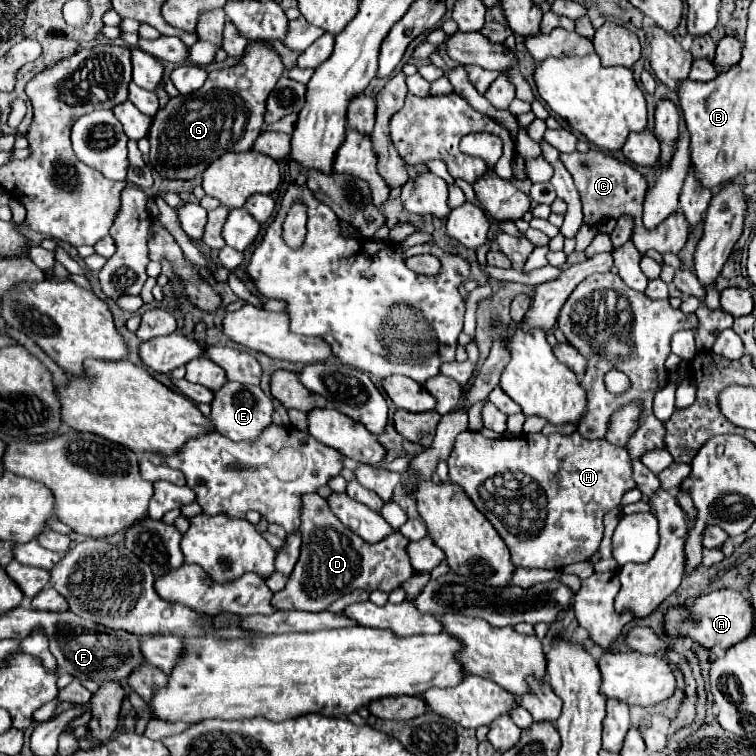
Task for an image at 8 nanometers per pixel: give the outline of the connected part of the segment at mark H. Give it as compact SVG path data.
M463 431L461 435L457 435L457 441L453 445L453 453L449 455L449 479L457 485L461 485L465 489L465 493L471 497L471 501L475 503L475 507L491 521L491 525L495 527L495 531L501 535L501 539L505 541L509 553L511 553L511 561L517 567L543 567L543 569L563 569L565 565L571 563L579 563L579 561L587 561L597 549L599 543L603 539L603 517L605 513L617 509L617 505L621 503L621 497L625 495L625 491L629 491L633 485L631 479L631 469L629 469L629 455L625 447L615 447L611 443L607 443L605 439L595 439L589 441L585 437L581 437L577 431L571 435L543 435L543 433L533 433L533 435L525 435L525 437L497 437L497 439L487 439L477 431Z

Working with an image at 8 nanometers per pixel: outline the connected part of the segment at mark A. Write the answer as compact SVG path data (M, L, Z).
M719 589L695 599L693 609L669 609L665 615L665 627L669 635L689 635L707 649L729 649L731 645L755 635L755 609L747 595L733 589Z

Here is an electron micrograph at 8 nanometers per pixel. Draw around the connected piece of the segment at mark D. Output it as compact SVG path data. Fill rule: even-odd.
M309 495L303 501L303 519L301 519L301 557L285 585L283 591L273 595L273 607L277 609L297 609L297 611L325 611L339 597L363 589L367 593L381 589L391 593L401 587L403 581L415 575L415 569L409 565L405 537L399 531L393 537L369 545L361 541L357 533L347 529L329 509L323 497Z

